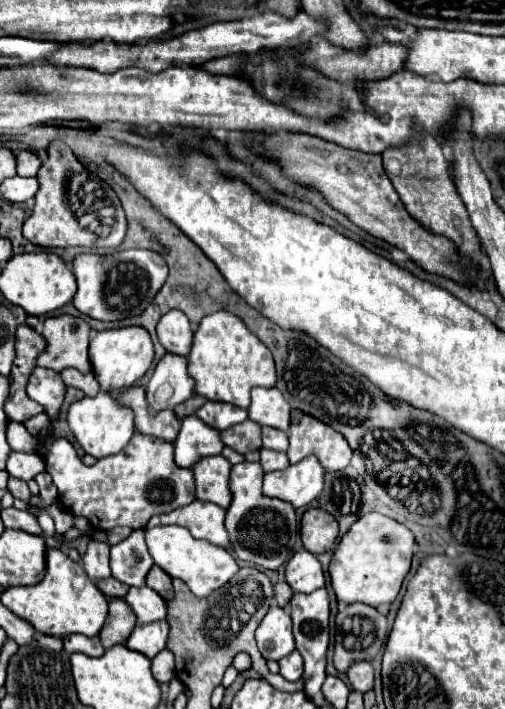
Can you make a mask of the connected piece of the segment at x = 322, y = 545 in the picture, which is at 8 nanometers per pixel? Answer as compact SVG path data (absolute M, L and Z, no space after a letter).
M310 508L302 516L302 542L314 554L334 550L338 538L338 520L322 508Z

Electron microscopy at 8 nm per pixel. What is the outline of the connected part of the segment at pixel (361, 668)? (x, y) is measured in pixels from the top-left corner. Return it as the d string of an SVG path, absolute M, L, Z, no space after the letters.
M356 662L348 668L348 680L354 690L358 692L368 692L374 688L374 668L370 662Z

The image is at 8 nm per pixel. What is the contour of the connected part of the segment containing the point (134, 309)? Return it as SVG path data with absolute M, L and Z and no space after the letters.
M122 250L108 256L78 254L74 258L74 274L78 292L74 306L98 320L124 320L144 312L168 278L168 264L162 254L154 250Z

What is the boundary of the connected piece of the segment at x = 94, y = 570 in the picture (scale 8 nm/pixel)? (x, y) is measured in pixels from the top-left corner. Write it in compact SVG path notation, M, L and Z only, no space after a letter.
M90 540L88 552L82 558L84 570L90 576L90 580L96 582L96 580L106 580L106 578L112 576L108 560L110 560L110 546L104 544L104 542Z

